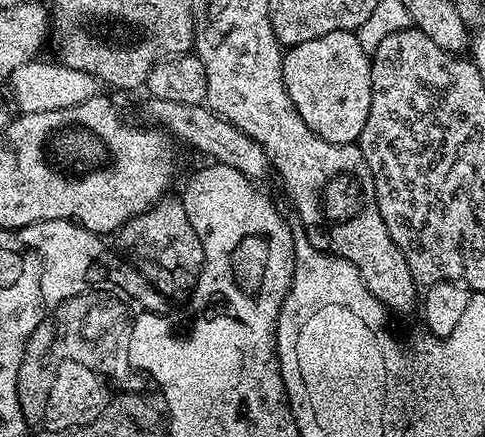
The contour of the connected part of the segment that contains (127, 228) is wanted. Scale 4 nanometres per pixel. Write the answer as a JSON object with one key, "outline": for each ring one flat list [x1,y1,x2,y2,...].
{"outline":[[163,198,146,212,131,217,116,233,122,247,121,255,167,300,184,298,198,287,196,278,200,271,198,260,202,260,202,248,198,248,198,240,194,240,194,232,190,232,190,224,186,224,190,215,183,201,181,204,178,200]]}

